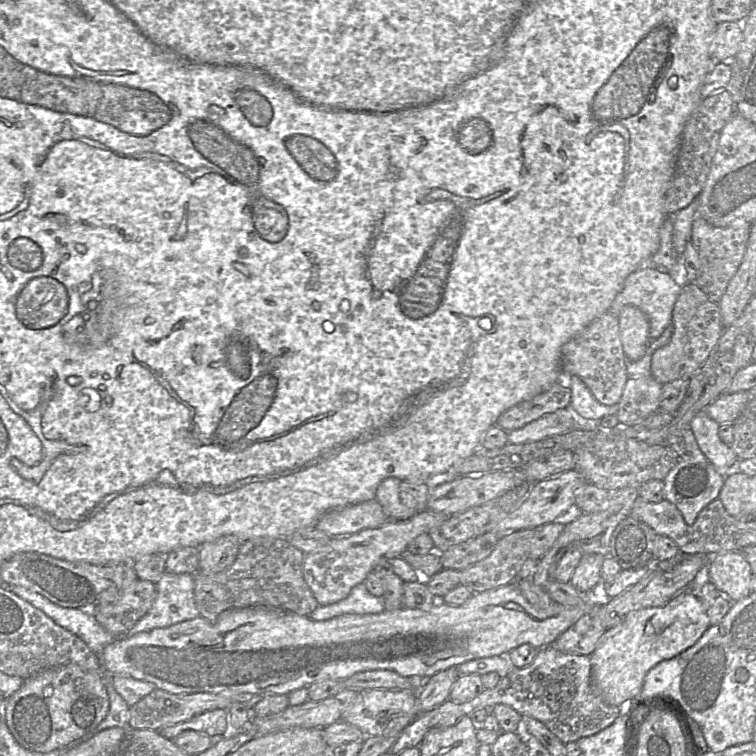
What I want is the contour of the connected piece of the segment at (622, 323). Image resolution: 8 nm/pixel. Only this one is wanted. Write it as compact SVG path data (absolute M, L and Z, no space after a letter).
M627 305L621 309L618 320L625 356L631 361L641 359L651 342L648 317L639 308Z

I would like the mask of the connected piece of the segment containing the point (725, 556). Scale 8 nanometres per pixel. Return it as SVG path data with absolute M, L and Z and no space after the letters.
M742 550L713 555L707 565L707 574L719 593L725 593L731 602L739 601L751 593L753 572Z

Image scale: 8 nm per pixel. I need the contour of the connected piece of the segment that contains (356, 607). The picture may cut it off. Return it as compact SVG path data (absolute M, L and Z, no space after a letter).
M361 582L344 599L332 604L318 605L308 616L315 621L321 621L345 613L380 613L384 610L383 597L372 595L364 582Z

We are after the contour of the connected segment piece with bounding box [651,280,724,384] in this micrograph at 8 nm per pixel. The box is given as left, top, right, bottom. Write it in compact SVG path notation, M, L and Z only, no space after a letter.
M693 280L682 287L672 312L674 331L667 345L652 355L651 373L663 384L680 378L691 378L699 364L704 363L715 349L722 333L719 302L714 302Z

